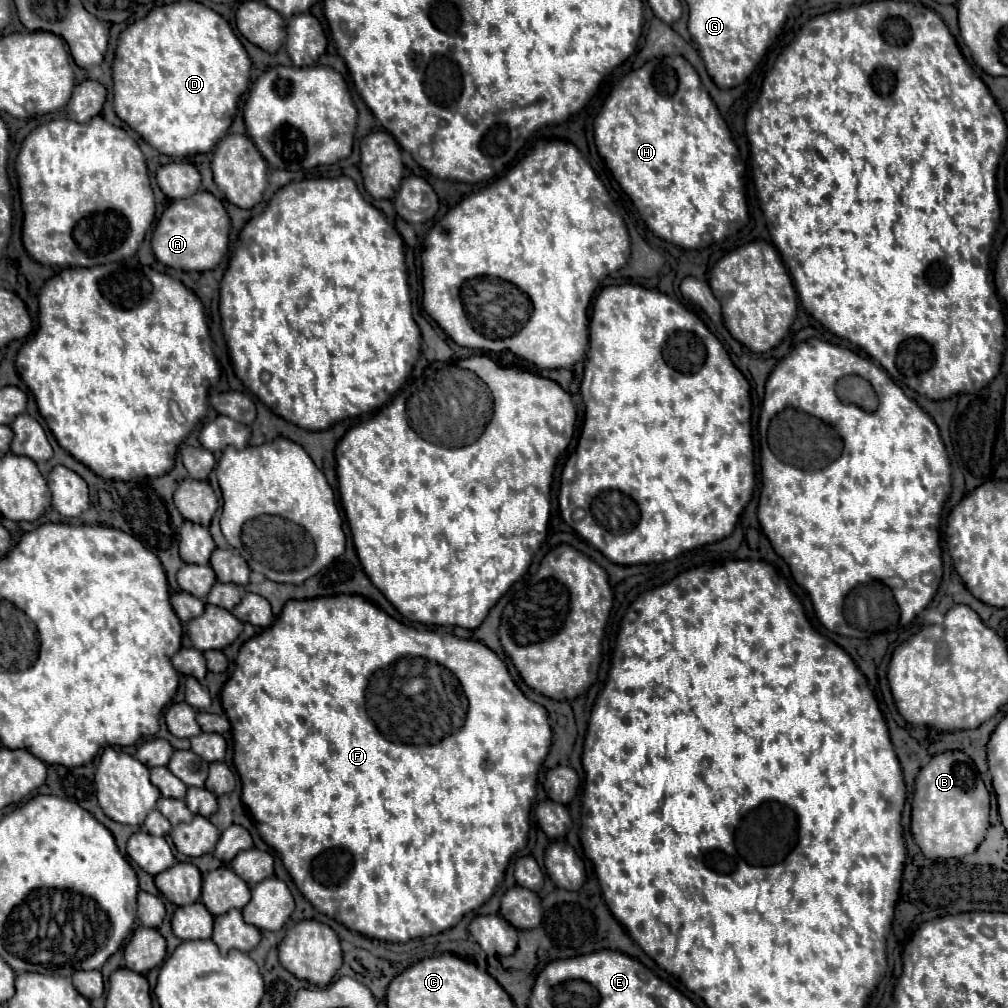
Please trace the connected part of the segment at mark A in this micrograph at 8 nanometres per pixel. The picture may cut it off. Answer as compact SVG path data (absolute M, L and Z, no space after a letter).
M198 191L190 199L172 201L170 207L162 213L152 235L152 251L166 267L202 273L214 269L222 261L228 251L228 235L230 217L224 205L212 193Z

